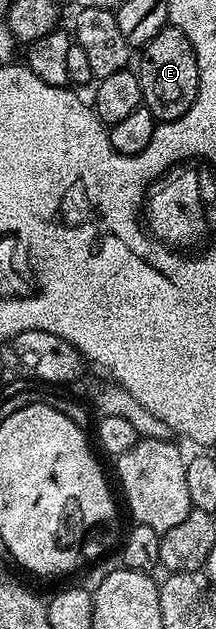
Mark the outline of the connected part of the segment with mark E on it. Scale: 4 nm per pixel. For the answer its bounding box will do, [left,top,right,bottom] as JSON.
[137,27,199,123]

